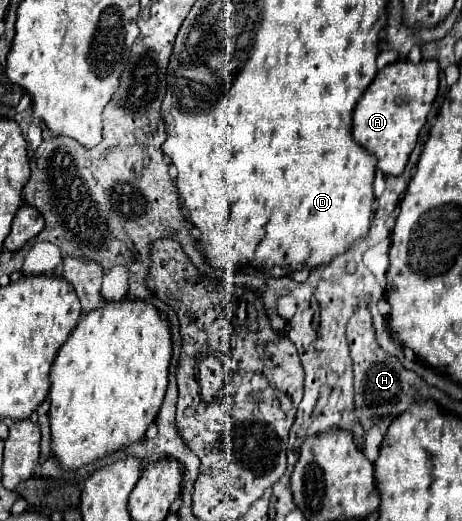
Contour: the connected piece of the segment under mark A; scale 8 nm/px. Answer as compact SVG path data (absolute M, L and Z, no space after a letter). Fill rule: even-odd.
M398 59L380 69L354 109L354 139L372 151L378 159L378 169L384 175L402 175L412 149L416 147L418 133L426 123L432 101L438 93L440 65L436 59L412 63Z

